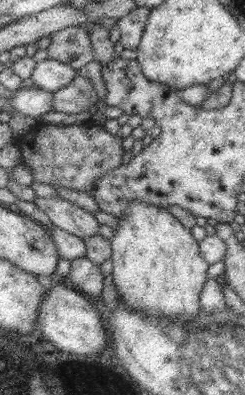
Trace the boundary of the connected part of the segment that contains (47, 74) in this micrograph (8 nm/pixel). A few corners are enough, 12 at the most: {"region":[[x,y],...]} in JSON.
{"region":[[48,57],[36,63],[30,78],[53,93],[69,85],[77,70]]}

